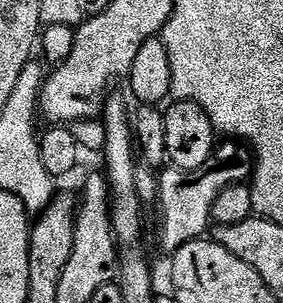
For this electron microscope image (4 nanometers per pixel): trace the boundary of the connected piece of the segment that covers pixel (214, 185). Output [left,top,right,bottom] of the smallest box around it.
[158,141,254,253]

